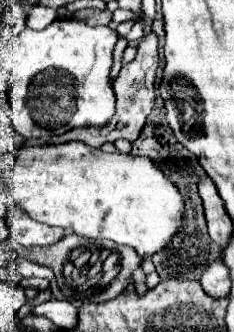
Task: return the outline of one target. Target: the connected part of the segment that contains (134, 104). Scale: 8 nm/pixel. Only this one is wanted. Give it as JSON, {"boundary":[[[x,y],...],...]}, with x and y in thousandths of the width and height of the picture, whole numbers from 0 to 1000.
{"boundary":[[[667,96],[624,102],[598,127],[590,127],[590,157],[581,175],[556,193],[530,193],[504,235],[487,241],[487,277],[504,295],[496,313],[496,343],[479,349],[479,361],[453,380],[427,386],[316,386],[299,398],[269,407],[179,410],[167,416],[128,416],[103,422],[103,437],[145,440],[171,434],[248,434],[248,428],[299,428],[299,422],[350,422],[359,434],[393,440],[393,446],[427,446],[444,428],[487,428],[504,416],[538,416],[556,428],[573,428],[598,410],[598,392],[632,355],[632,343],[658,331],[667,319],[667,271],[658,271],[658,241],[667,241],[667,211],[684,199],[684,169],[675,169],[675,108]]]}

